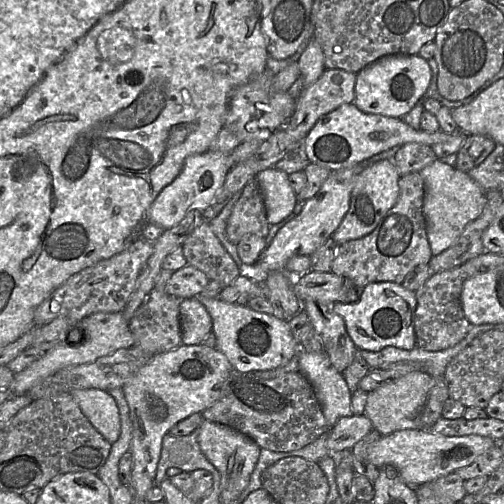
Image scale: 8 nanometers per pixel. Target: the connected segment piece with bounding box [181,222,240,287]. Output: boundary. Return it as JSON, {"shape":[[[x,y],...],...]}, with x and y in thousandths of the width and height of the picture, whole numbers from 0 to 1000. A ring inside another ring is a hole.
{"shape":[[[417,440],[391,448],[359,484],[371,526],[383,528],[440,569],[458,563],[476,538],[421,458]]]}

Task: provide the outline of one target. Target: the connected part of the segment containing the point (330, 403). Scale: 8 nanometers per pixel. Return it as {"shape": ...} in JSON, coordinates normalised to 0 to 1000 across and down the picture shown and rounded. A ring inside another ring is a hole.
{"shape":[[[599,694],[593,736],[617,760],[653,847],[659,849],[675,829],[700,821],[698,778],[679,738],[657,722],[647,700]]]}

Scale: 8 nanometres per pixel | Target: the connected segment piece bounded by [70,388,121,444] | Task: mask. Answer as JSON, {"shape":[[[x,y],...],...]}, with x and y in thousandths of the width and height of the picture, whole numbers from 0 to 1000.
{"shape":[[[175,770],[139,778],[163,819],[188,851],[224,881],[238,863],[238,823],[228,792],[214,776]]]}

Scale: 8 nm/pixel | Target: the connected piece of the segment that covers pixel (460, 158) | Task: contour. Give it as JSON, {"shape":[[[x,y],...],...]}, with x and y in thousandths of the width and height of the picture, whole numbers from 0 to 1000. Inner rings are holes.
{"shape":[[[927,268],[911,296],[903,331],[923,343],[954,325],[980,298],[984,284],[962,268]]]}

